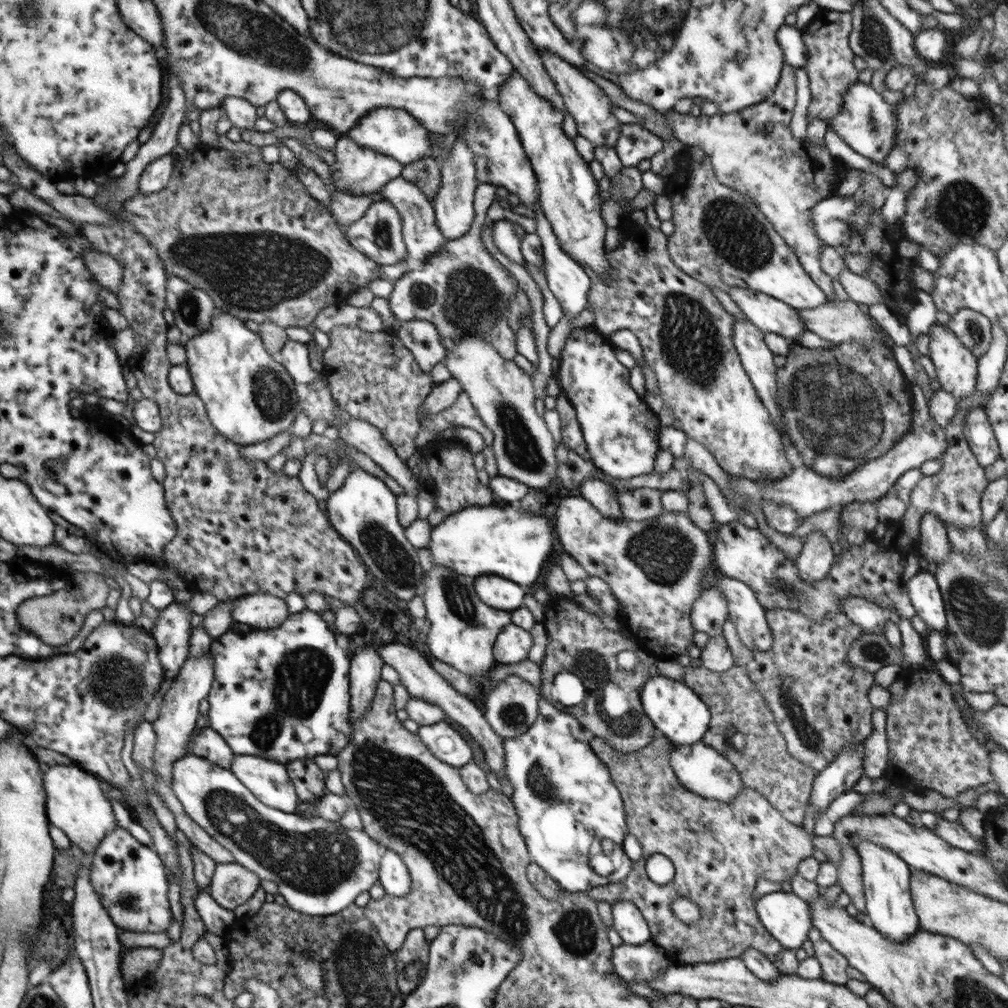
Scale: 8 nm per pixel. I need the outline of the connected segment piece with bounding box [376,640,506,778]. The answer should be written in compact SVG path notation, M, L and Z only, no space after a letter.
M376 640L376 648L379 650L382 662L391 666L399 674L399 684L405 686L409 695L429 703L438 705L445 716L450 716L454 722L458 722L484 751L485 761L491 771L499 778L505 778L505 750L503 749L503 738L498 736L494 729L487 723L480 702L474 701L460 694L443 676L430 667L424 654L418 652L413 645L408 646L400 642L387 641L383 643Z

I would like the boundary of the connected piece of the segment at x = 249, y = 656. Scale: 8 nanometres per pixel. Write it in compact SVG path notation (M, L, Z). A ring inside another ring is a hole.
M304 609L302 612L288 615L288 618L286 618L280 626L269 629L253 629L248 626L245 627L235 624L228 632L212 640L209 652L212 652L217 660L212 690L207 696L210 705L208 710L210 727L224 737L224 740L230 745L235 755L262 756L262 758L266 758L266 760L276 760L276 762L280 762L280 764L287 765L293 760L314 759L315 756L324 754L336 757L351 741L351 734L353 733L353 726L349 721L349 714L351 713L349 687L351 651L342 649L340 646L336 645L336 634L334 630L328 627L328 624L322 619L319 613ZM296 724L303 724L306 728L309 728L310 736L307 742L303 743L298 735L295 735L294 727Z

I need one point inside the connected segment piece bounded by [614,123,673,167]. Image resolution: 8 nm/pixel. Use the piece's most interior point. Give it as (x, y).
(635, 143)

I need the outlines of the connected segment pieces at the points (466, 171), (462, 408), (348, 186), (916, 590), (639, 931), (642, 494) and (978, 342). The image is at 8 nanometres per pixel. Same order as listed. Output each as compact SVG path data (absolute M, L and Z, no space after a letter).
M458 139L454 140L453 149L449 159L444 161L441 167L442 183L437 192L437 197L433 201L437 227L442 231L447 240L454 240L465 235L471 230L471 224L475 219L475 208L473 200L478 186L477 174L475 171L474 155L467 147L467 144Z
M462 392L457 401L449 408L442 410L440 415L453 427L466 427L475 430L483 436L486 447L491 447L494 435L485 426L474 409L470 397Z
M347 135L340 136L337 139L334 151L337 159L330 169L332 183L334 183L334 187L336 187L338 191L354 196L376 194L384 185L388 184L390 180L401 176L403 164L400 164L397 160L389 156L384 156L379 152L356 144Z
M920 570L919 572L912 571L912 573L907 576L906 590L913 607L916 609L915 614L918 614L918 616L924 620L928 632L932 632L933 630L942 631L947 623L947 612L945 600L942 598L935 574L927 570Z
M619 901L612 905L613 928L623 944L640 946L651 941L651 932L644 915L633 903Z
M650 488L616 490L624 519L632 521L652 520L663 513L661 494L663 491Z
M961 308L951 316L951 331L958 340L980 358L990 348L993 334L991 323L987 316L971 308Z

